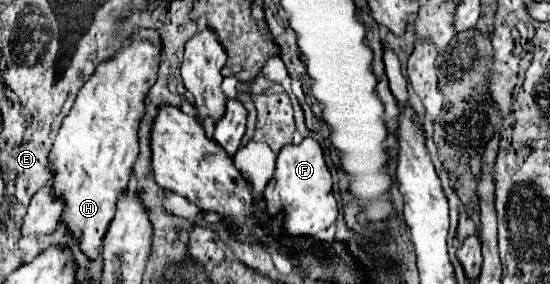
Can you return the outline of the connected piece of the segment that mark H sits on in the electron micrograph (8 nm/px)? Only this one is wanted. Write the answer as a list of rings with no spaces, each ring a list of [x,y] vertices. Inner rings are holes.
[[[135,29],[129,39],[123,41],[121,49],[111,59],[103,61],[79,89],[75,105],[65,117],[49,153],[55,173],[55,193],[49,181],[47,187],[33,195],[23,219],[23,235],[51,233],[61,217],[81,243],[83,253],[91,259],[101,253],[103,237],[115,215],[117,195],[127,187],[139,153],[139,123],[145,115],[145,97],[157,81],[161,47],[161,35],[155,29]],[[55,195],[61,195],[65,201]]]

